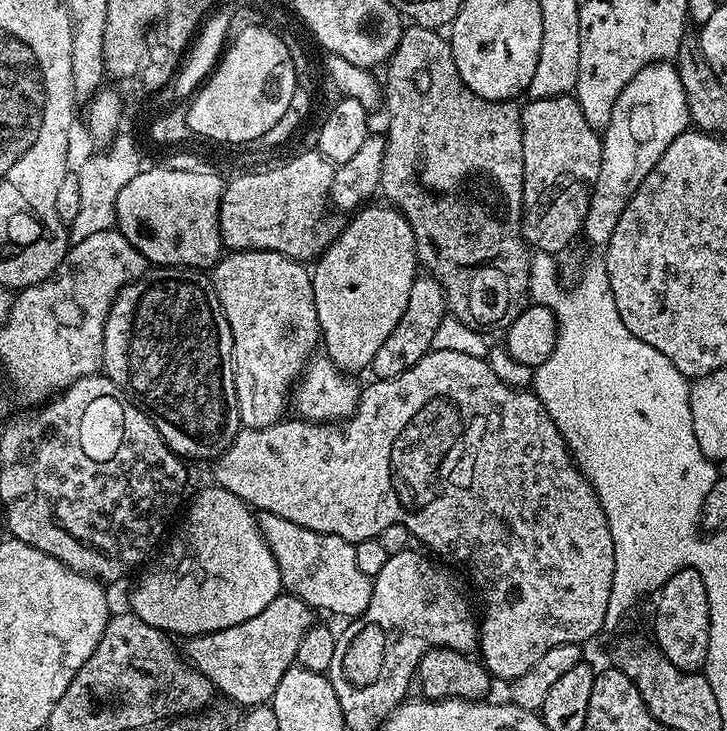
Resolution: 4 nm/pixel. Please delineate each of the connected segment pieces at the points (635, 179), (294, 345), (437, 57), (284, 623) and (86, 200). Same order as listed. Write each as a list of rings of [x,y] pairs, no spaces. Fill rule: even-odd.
[[[671,63],[646,65],[627,82],[614,102],[609,126],[602,133],[602,162],[582,229],[590,243],[607,245],[610,234],[614,234],[614,226],[618,226],[618,218],[622,218],[622,210],[626,210],[638,186],[642,186],[646,174],[654,170],[666,146],[689,128],[686,94],[682,90],[680,75]]]
[[[232,250],[216,261],[210,279],[232,335],[232,369],[241,425],[265,428],[279,424],[304,365],[321,343],[309,269],[277,252]]]
[[[419,26],[405,27],[402,38],[394,50],[394,54],[386,62],[388,73],[382,76],[382,104],[388,107],[388,132],[384,142],[382,158],[382,178],[379,191],[385,192],[387,203],[400,209],[406,222],[410,222],[410,230],[414,230],[416,243],[416,259],[419,267],[427,275],[433,276],[442,286],[444,297],[448,303],[448,311],[456,319],[477,330],[500,328],[506,330],[520,317],[522,310],[530,303],[528,287],[528,266],[530,263],[529,245],[524,239],[524,151],[522,150],[522,126],[520,125],[521,105],[512,100],[487,100],[462,82],[462,74],[458,74],[458,66],[454,62],[451,43],[440,37],[441,33],[434,28]]]
[[[281,594],[254,618],[238,622],[226,630],[190,636],[183,641],[182,652],[189,664],[198,669],[217,693],[229,696],[236,704],[264,706],[282,682],[282,674],[296,664],[298,646],[314,623],[313,609],[296,596]]]
[[[126,132],[117,133],[107,145],[108,150],[100,152],[86,159],[82,166],[79,165],[77,172],[79,174],[79,210],[78,215],[74,218],[74,222],[68,226],[69,241],[72,244],[77,244],[85,238],[90,238],[93,234],[104,233],[111,231],[116,223],[116,204],[118,194],[123,186],[130,182],[131,178],[137,176],[142,170],[140,164],[140,154],[136,148],[133,138]]]

